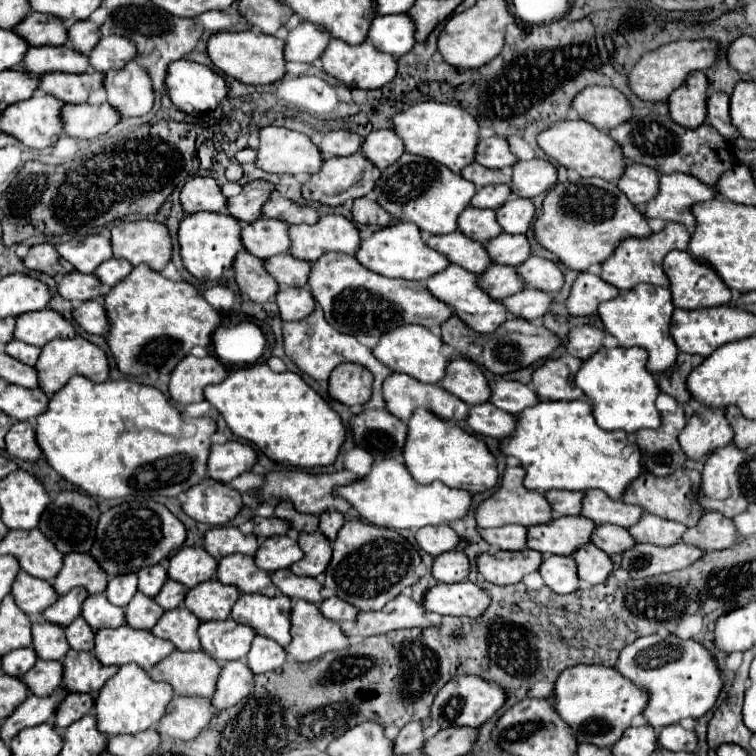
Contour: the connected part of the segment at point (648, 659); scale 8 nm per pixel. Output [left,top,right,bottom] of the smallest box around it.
[616,634,724,730]

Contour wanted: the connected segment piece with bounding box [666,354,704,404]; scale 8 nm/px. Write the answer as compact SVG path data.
M680 354L680 356L678 356L676 368L672 370L670 382L668 382L668 386L666 386L666 392L668 392L670 396L674 396L678 402L682 402L682 404L690 402L690 392L686 390L686 378L688 378L688 374L690 374L696 366L702 364L702 360L704 360L702 356L686 356L686 354Z

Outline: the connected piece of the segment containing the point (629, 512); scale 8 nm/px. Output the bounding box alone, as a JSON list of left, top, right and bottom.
[582,490,642,528]

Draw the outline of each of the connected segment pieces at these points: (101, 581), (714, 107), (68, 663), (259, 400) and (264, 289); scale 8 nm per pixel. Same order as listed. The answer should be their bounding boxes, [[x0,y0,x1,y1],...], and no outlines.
[[52,554,108,596],[706,92,738,138],[62,650,118,692],[204,362,346,468],[232,252,278,304]]

